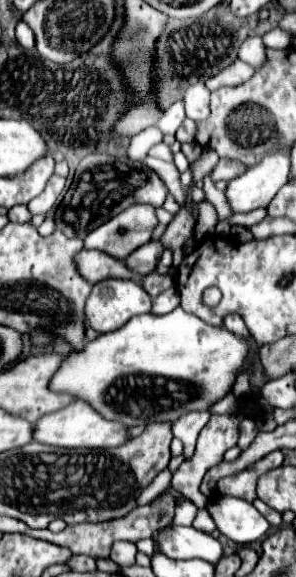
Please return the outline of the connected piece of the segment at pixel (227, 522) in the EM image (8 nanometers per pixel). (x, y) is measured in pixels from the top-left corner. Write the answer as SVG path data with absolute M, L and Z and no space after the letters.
M222 496L207 503L207 511L215 519L217 529L239 545L249 545L257 539L263 539L269 531L265 517L243 499Z

